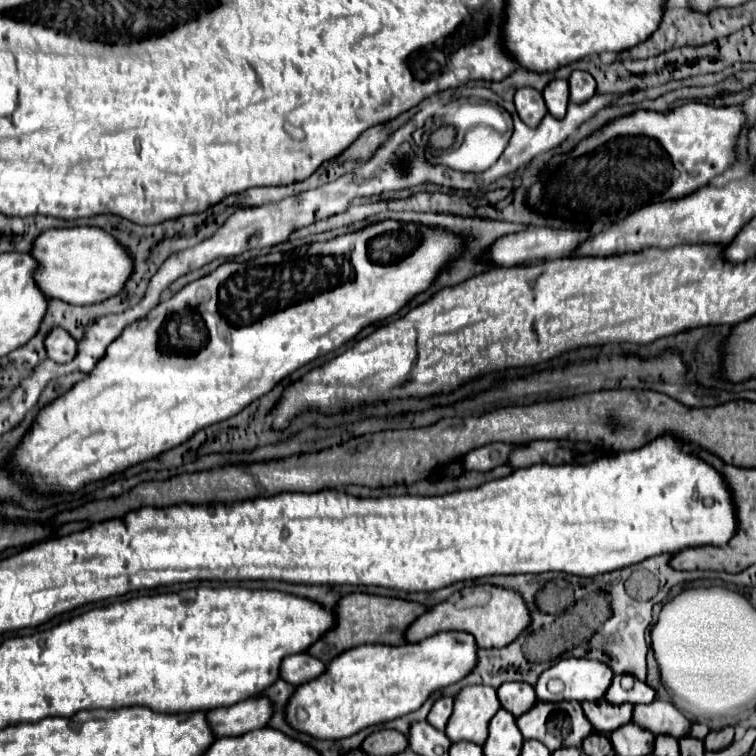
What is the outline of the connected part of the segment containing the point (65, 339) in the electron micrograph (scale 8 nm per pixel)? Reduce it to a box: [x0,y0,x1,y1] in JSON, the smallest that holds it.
[45,328,77,364]

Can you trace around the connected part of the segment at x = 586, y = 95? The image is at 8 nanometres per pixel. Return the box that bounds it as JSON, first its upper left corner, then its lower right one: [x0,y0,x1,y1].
[569,70,595,104]

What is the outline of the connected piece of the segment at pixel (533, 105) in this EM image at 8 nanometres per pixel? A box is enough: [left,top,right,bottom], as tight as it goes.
[515,88,547,126]

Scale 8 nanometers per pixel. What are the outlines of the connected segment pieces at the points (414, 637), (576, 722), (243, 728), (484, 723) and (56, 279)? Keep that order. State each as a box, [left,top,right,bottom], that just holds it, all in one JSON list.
[[405,584,529,648],[517,700,593,752],[207,698,271,736],[445,686,501,746],[29,228,133,304]]

